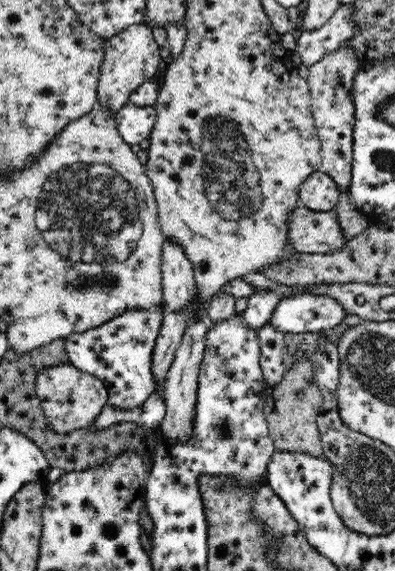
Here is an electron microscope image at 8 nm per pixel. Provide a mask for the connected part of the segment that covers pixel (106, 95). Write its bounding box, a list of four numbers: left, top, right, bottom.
[97,22,162,114]

